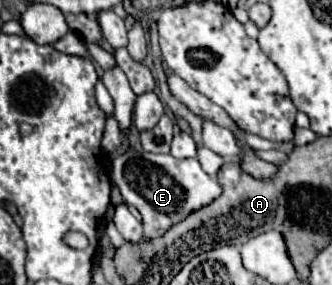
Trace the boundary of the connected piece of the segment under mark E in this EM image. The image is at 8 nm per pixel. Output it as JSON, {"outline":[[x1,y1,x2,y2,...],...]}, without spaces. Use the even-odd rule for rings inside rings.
{"outline":[[129,149,113,161,111,181,119,187,123,201,137,207,143,219,143,237,147,241,161,237,171,225,177,225,195,209,209,205,221,195,221,185,217,179,209,177,197,159,177,159,171,155,137,153]]}

